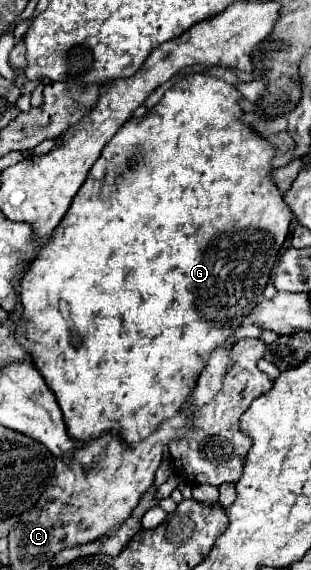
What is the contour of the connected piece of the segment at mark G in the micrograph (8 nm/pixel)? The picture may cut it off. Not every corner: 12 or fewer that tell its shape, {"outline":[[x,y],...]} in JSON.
{"outline":[[182,74],[20,280],[68,432],[130,446],[260,302],[292,210]]}

